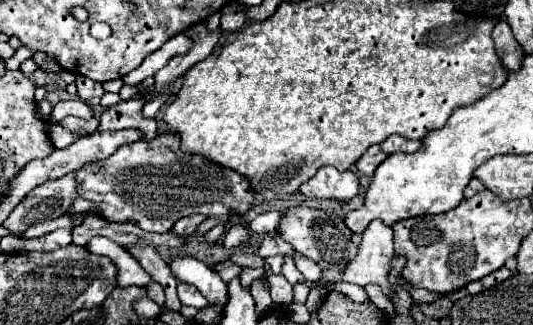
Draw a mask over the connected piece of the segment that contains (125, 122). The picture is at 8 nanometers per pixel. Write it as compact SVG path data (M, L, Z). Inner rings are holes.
M142 97L120 101L118 105L108 107L102 113L102 123L98 131L110 131L110 129L140 129L144 135L144 141L152 141L156 137L156 121L142 117L142 107L146 101Z

